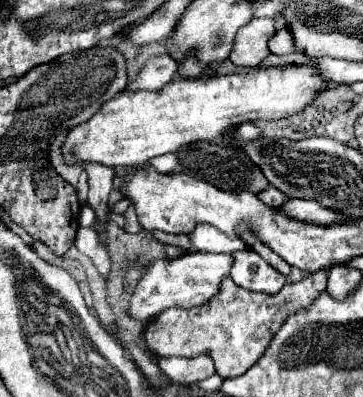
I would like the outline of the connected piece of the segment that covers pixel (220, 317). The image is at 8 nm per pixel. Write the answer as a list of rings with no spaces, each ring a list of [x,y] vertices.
[[[324,271],[312,273],[298,283],[286,283],[276,295],[268,295],[242,289],[230,277],[226,277],[220,283],[218,293],[206,303],[188,309],[166,309],[156,315],[156,319],[152,319],[144,329],[146,347],[160,357],[208,355],[214,361],[216,375],[222,379],[238,377],[264,355],[286,317],[310,307],[314,299],[326,291],[326,279],[328,275]]]

